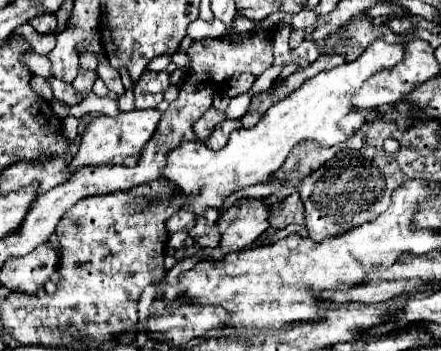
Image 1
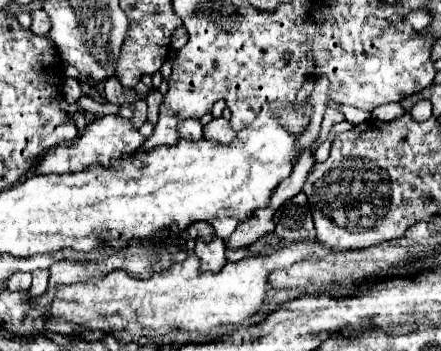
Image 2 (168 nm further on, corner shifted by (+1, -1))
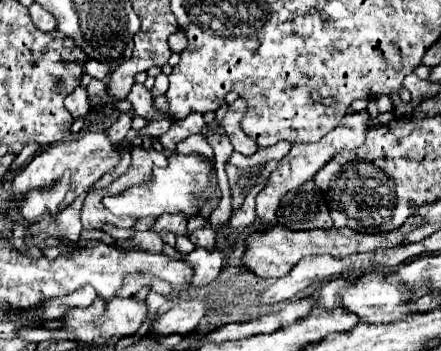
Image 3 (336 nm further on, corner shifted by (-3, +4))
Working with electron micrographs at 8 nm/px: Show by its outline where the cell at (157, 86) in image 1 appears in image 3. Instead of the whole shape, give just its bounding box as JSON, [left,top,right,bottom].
[108,111,134,145]

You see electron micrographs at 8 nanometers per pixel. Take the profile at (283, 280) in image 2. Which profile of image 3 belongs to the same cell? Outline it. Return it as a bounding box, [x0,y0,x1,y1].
[244,217,424,279]

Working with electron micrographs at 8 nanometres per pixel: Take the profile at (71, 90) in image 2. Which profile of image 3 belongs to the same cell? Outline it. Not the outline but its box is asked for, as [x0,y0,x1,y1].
[66,85,90,119]

